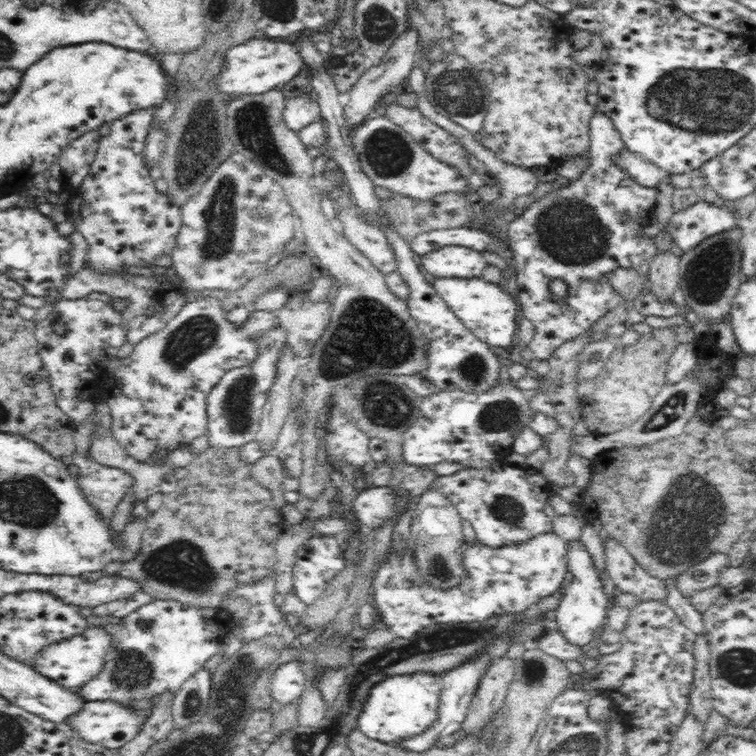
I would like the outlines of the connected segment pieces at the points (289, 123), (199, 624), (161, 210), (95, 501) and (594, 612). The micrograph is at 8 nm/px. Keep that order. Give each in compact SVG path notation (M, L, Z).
M306 94L306 96L300 96L300 98L286 99L284 125L288 129L298 132L321 118L318 99L316 99L316 96L312 96L312 98L308 98L308 94Z
M155 599L129 616L120 618L118 624L102 626L103 630L113 637L113 646L104 656L104 668L92 680L86 682L82 690L76 690L76 693L88 702L110 700L139 712L150 713L155 704L152 701L168 690L178 692L186 679L202 669L204 663L219 652L220 640L228 634L232 621L231 614L221 608L196 608L174 600Z
M157 108L136 110L110 124L108 136L100 139L97 156L88 176L82 184L77 185L78 190L70 200L71 213L68 218L75 223L76 231L89 244L84 265L94 272L110 271L110 273L122 273L124 277L129 277L132 272L152 271L154 258L166 252L170 254L175 247L178 232L182 228L180 208L174 202L170 202L170 198L164 196L164 193L156 191L154 180L150 177L149 168L144 165L144 155L142 155L156 110Z
M90 464L84 474L75 477L94 510L98 511L104 519L113 517L115 506L133 486L130 473L116 467Z
M580 540L567 543L567 568L574 575L574 580L562 588L563 598L555 610L554 618L558 631L566 638L566 641L581 648L594 640L601 629L606 627L610 597L604 594L599 572Z

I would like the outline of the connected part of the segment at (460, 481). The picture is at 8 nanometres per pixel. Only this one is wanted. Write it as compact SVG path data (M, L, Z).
M502 462L494 463L490 468L462 469L454 474L437 476L430 484L430 490L441 492L456 506L463 520L467 520L476 533L477 540L484 546L500 548L508 544L518 544L530 540L538 534L553 532L552 522L558 516L550 505L551 488L546 475L533 467L514 466Z

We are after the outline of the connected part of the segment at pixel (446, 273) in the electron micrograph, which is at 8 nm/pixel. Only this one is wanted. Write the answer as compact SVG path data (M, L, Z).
M444 246L421 255L421 268L438 278L478 278L486 263L482 254L465 246Z

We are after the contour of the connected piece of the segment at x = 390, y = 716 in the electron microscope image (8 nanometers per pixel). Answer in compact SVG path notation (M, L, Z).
M415 672L386 677L370 688L357 729L368 738L388 744L418 736L438 719L440 695L441 687L434 673Z

